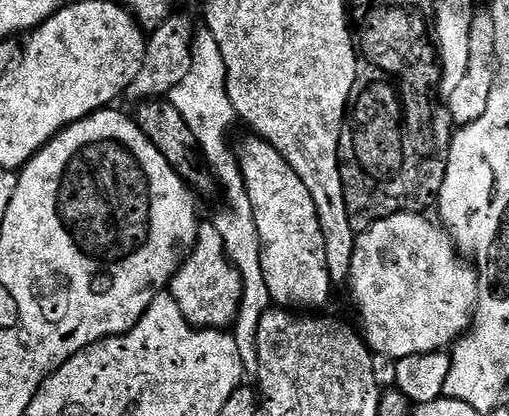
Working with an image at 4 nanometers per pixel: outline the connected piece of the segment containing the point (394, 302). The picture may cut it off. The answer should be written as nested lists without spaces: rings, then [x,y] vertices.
[[[398,213],[373,222],[356,236],[349,288],[359,308],[362,336],[372,354],[380,358],[400,361],[409,355],[450,350],[473,324],[475,308],[479,306],[479,274],[455,248],[450,233],[432,221],[423,213]]]

